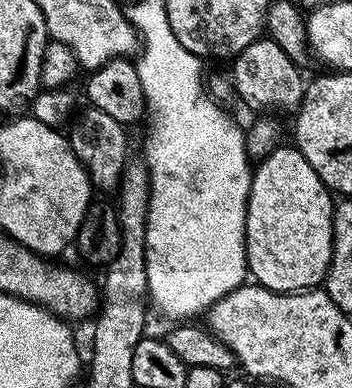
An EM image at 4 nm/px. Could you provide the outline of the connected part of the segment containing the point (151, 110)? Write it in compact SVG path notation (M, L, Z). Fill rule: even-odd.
M166 22L160 24L139 25L138 36L142 41L142 52L144 48L144 57L135 61L138 70L138 78L142 82L144 91L144 102L146 105L146 125L148 124L148 137L144 140L144 153L142 159L144 165L148 168L150 174L150 202L148 203L148 229L146 230L146 278L148 279L148 294L150 300L161 308L168 316L173 316L173 321L180 322L185 318L192 318L198 312L205 310L217 304L227 292L233 292L245 283L249 275L248 270L248 251L244 249L244 227L246 226L246 210L248 209L248 192L252 188L253 165L250 163L250 157L246 146L244 145L243 127L232 121L232 116L223 108L225 106L219 99L215 99L206 87L206 75L201 57L196 56L178 38L174 38L174 30Z

